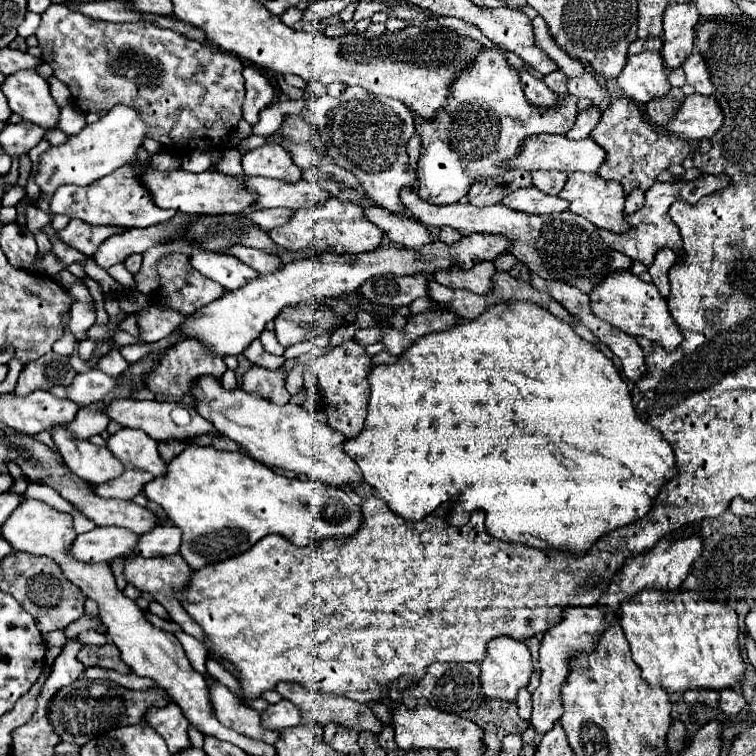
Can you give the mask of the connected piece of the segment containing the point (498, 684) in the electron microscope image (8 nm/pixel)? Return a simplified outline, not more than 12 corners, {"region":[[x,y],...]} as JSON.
{"region":[[498,636],[480,662],[482,694],[516,700],[532,674],[524,642]]}

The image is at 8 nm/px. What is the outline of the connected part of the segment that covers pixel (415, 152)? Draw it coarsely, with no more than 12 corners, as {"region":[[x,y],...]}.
{"region":[[414,134],[408,142],[410,166],[420,158],[420,138]]}

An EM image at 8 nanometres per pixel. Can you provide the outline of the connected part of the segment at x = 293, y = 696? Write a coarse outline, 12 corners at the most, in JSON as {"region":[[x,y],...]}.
{"region":[[296,682],[276,692],[308,722],[338,722],[378,734],[380,720],[346,696],[314,692]]}

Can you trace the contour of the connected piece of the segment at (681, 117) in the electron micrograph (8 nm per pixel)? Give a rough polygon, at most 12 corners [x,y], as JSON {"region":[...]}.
{"region":[[692,94],[666,124],[684,140],[712,138],[722,112],[712,96]]}

